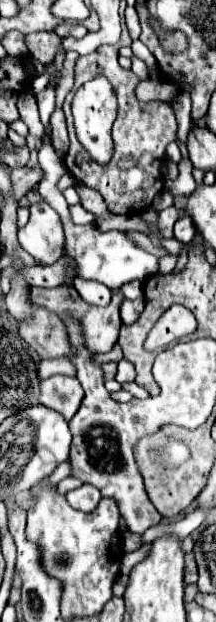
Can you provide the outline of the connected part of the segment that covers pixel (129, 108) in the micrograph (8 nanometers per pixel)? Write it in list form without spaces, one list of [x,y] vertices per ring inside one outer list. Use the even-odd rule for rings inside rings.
[[[125,28],[121,40],[115,46],[99,46],[95,50],[95,54],[78,58],[74,67],[73,90],[67,94],[62,108],[67,128],[69,128],[69,140],[71,140],[71,146],[67,150],[67,156],[63,158],[63,162],[77,182],[97,190],[103,196],[111,214],[141,214],[141,212],[149,210],[153,196],[157,192],[161,192],[161,188],[163,188],[163,180],[159,180],[161,178],[161,166],[165,162],[167,144],[175,140],[177,120],[175,120],[173,106],[169,102],[161,102],[161,100],[141,102],[141,100],[137,100],[135,88],[141,80],[131,70],[123,70],[119,66],[117,50],[121,46],[131,46],[131,38],[127,34],[127,28]],[[99,74],[105,76],[111,82],[115,96],[117,96],[117,102],[119,102],[117,118],[115,118],[115,124],[112,125],[111,129],[115,154],[113,154],[109,166],[99,166],[99,164],[91,162],[91,156],[87,156],[87,150],[83,150],[81,142],[77,142],[71,112],[71,102],[77,88],[83,82],[87,82],[89,78],[99,76]]]

